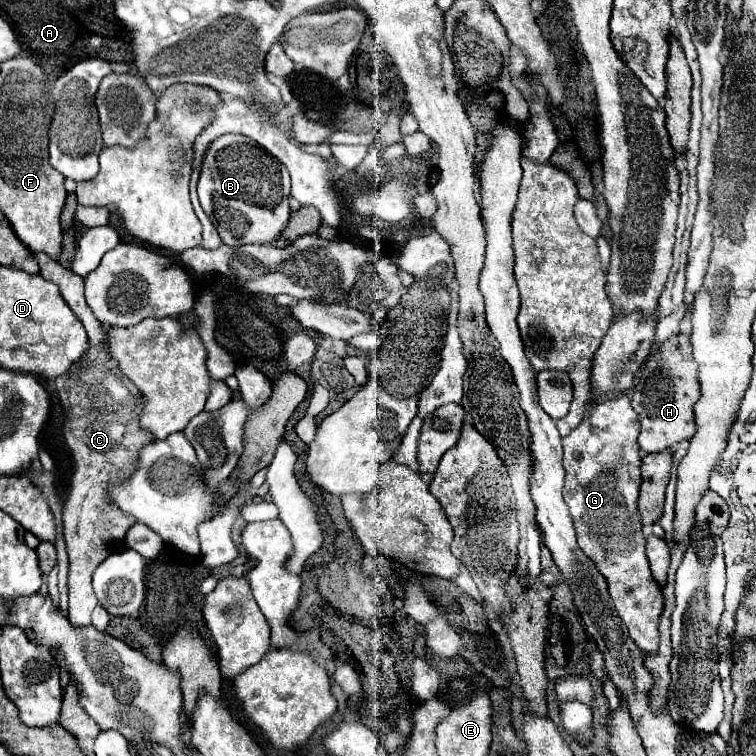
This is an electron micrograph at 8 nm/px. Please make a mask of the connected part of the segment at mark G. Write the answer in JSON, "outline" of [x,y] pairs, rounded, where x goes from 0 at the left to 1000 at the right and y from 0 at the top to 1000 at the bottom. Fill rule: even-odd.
{"outline":[[[824,522],[813,530],[790,533],[769,562],[745,581],[745,618],[747,618],[747,644],[745,660],[753,668],[763,716],[771,731],[787,745],[790,755],[806,771],[806,787],[813,798],[819,816],[827,821],[835,845],[853,864],[866,864],[872,856],[872,813],[877,811],[877,784],[872,771],[864,766],[858,742],[853,734],[853,708],[848,702],[848,681],[843,673],[843,657],[848,644],[848,594],[843,589],[845,552],[837,544],[832,525]]]}

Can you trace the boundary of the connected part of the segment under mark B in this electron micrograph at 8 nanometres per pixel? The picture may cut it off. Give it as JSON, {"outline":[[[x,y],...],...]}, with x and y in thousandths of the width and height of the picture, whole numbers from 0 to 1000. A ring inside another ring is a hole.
{"outline":[[[295,179],[284,184],[269,210],[266,234],[261,242],[263,266],[279,295],[284,298],[290,313],[300,327],[316,327],[316,324],[351,324],[364,316],[369,316],[369,308],[374,308],[380,292],[385,290],[382,276],[382,261],[385,261],[385,239],[380,224],[358,208],[351,197],[332,192],[321,179]]]}

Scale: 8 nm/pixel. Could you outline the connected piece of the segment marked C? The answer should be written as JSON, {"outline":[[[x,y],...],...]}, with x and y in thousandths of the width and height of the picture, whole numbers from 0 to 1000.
{"outline":[[[44,335],[46,345],[54,353],[54,366],[78,377],[83,396],[110,427],[118,443],[120,464],[94,485],[91,493],[73,501],[81,536],[86,538],[86,562],[83,575],[99,607],[99,623],[94,631],[94,647],[89,665],[83,671],[83,694],[86,716],[91,731],[91,821],[102,829],[120,827],[120,808],[128,803],[128,790],[120,776],[120,761],[128,747],[144,734],[142,721],[152,713],[165,713],[168,700],[179,692],[176,684],[165,681],[149,671],[142,660],[142,647],[157,634],[165,634],[168,626],[179,618],[179,604],[184,597],[202,581],[202,575],[184,565],[184,549],[189,541],[187,520],[181,520],[168,504],[155,480],[144,472],[144,462],[136,462],[136,430],[126,422],[110,393],[110,369],[94,356],[81,353],[78,345],[62,340],[60,335]]]}

